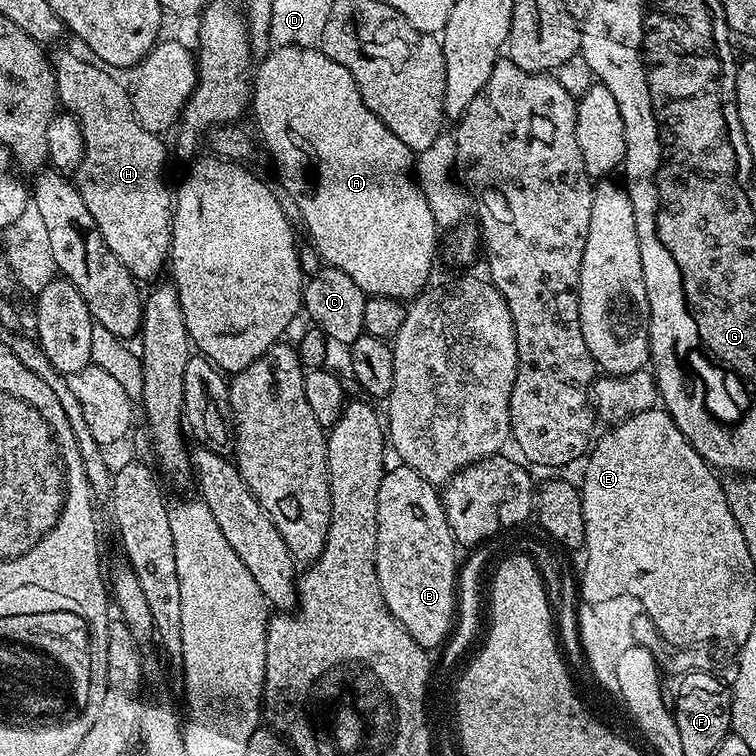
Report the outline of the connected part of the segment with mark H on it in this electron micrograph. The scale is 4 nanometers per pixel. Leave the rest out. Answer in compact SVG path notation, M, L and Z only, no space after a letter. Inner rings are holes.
M60 52L51 57L52 69L56 75L56 95L61 109L67 110L80 123L84 139L84 157L78 169L78 187L86 210L90 210L98 226L98 234L110 246L114 258L130 270L137 281L155 281L160 271L165 271L170 260L172 246L172 209L173 197L170 195L170 184L164 181L164 167L168 164L168 152L157 133L144 130L139 125L132 105L132 93L124 89L115 80L107 67L83 60L72 52Z

